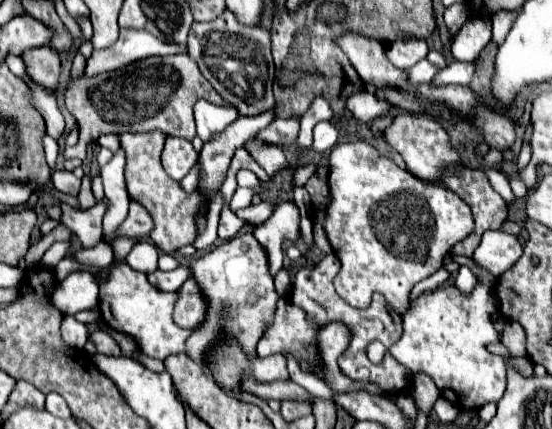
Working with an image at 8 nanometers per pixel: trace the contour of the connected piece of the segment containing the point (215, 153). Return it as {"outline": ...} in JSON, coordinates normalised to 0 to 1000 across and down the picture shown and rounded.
{"outline":[[[498,254],[480,259],[466,273],[433,273],[429,287],[415,291],[404,310],[386,315],[386,324],[368,338],[368,357],[361,366],[361,380],[368,389],[361,436],[371,445],[379,473],[397,450],[426,352],[444,343],[444,333],[458,324],[495,277],[498,277]]]}

